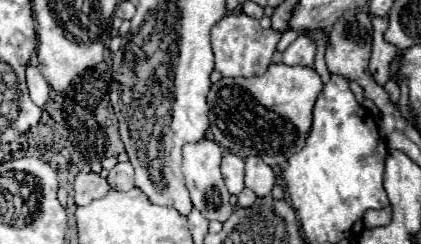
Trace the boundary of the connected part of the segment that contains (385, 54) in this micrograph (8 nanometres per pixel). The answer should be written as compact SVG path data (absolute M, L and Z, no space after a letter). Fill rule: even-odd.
M371 16L371 20L373 20L375 32L373 32L373 54L371 54L369 70L377 80L377 84L383 86L391 76L391 62L397 58L399 48L383 40L383 34L387 30L387 18Z

